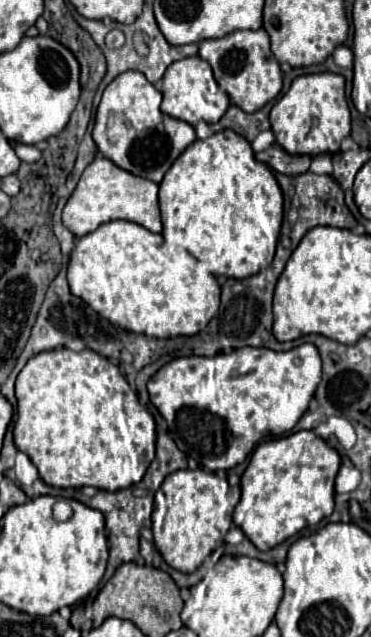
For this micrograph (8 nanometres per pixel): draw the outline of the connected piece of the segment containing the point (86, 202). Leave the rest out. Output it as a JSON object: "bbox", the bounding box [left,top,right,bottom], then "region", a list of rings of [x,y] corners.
{"bbox":[62,156,162,238],"region":[[[96,156],[86,170],[82,172],[72,196],[68,198],[62,222],[64,226],[76,236],[82,238],[90,232],[94,232],[100,224],[112,222],[112,220],[128,220],[144,226],[150,232],[160,234],[162,232],[162,220],[158,210],[158,184],[140,176],[134,176],[116,164],[112,164],[104,156]]]}

